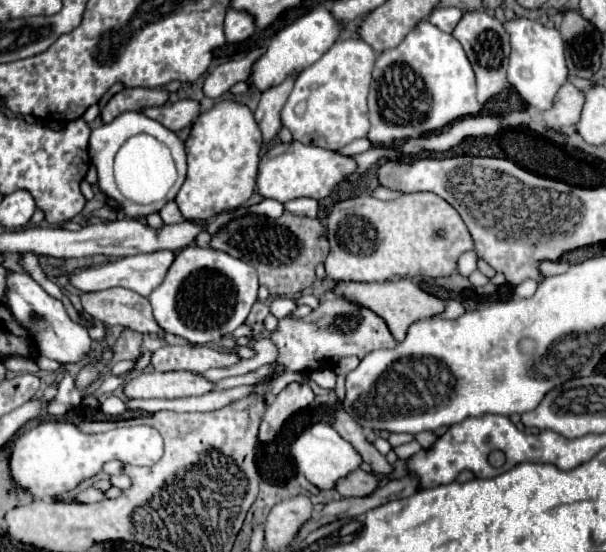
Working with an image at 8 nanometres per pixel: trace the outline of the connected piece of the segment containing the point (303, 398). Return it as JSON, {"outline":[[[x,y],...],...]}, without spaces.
{"outline":[[[290,383],[284,387],[270,403],[260,423],[260,441],[268,443],[276,437],[282,423],[296,413],[296,407],[310,407],[314,403],[314,393],[308,383]]]}

